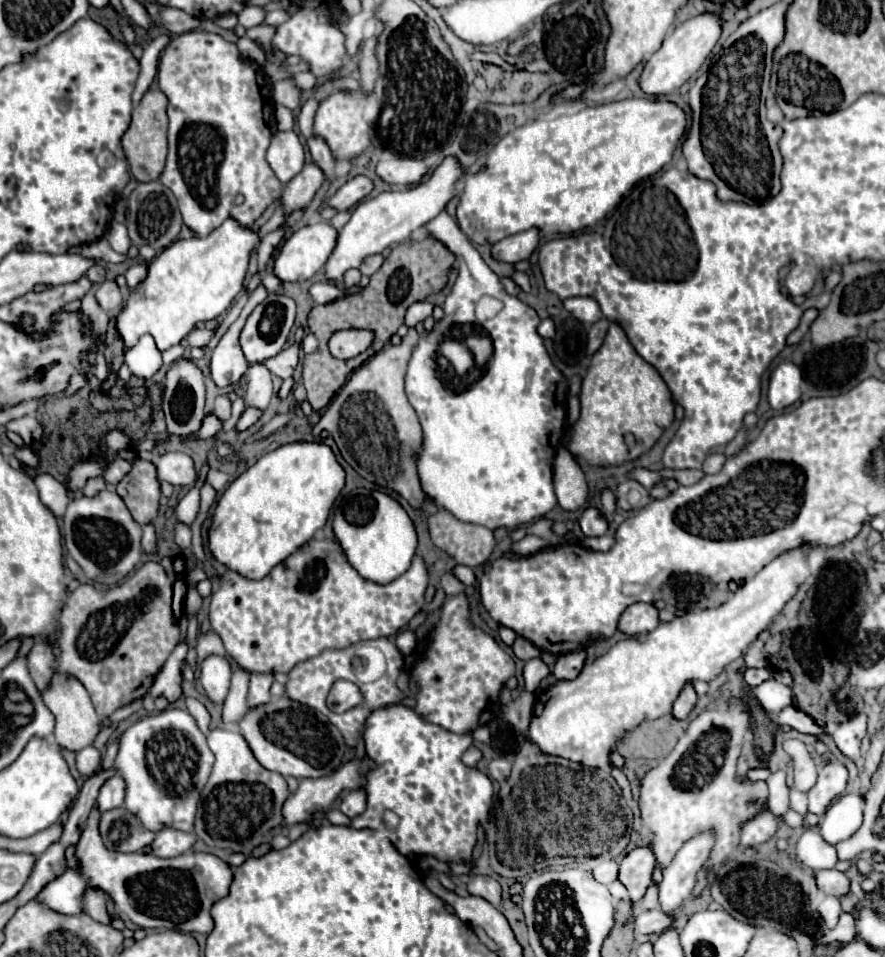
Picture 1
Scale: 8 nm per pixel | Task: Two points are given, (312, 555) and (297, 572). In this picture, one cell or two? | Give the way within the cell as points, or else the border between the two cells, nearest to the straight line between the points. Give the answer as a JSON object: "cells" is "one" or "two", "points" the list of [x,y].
{"cells":"one","points":[[298,568]]}

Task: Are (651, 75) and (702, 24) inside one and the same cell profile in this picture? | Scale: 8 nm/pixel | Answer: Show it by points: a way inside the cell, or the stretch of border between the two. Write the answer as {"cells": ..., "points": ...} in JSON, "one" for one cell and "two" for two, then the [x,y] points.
{"cells":"one","points":[[683,55]]}

